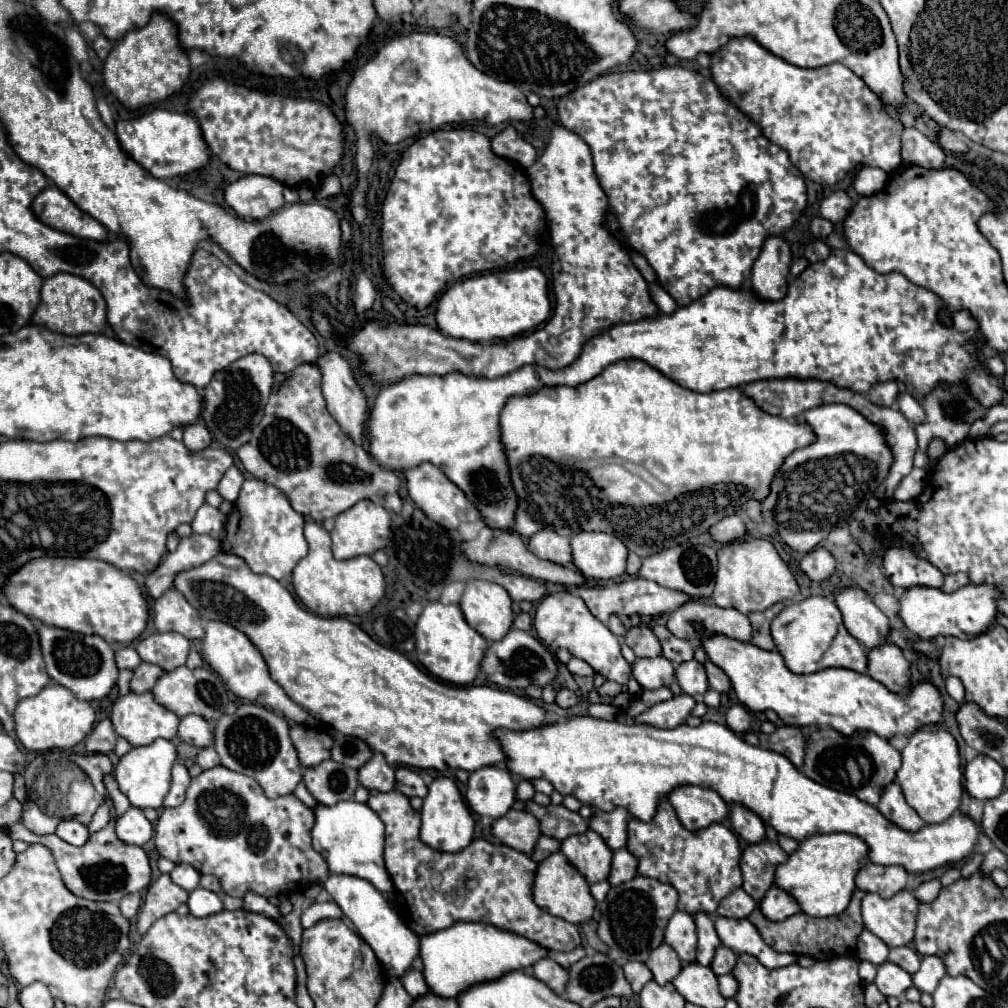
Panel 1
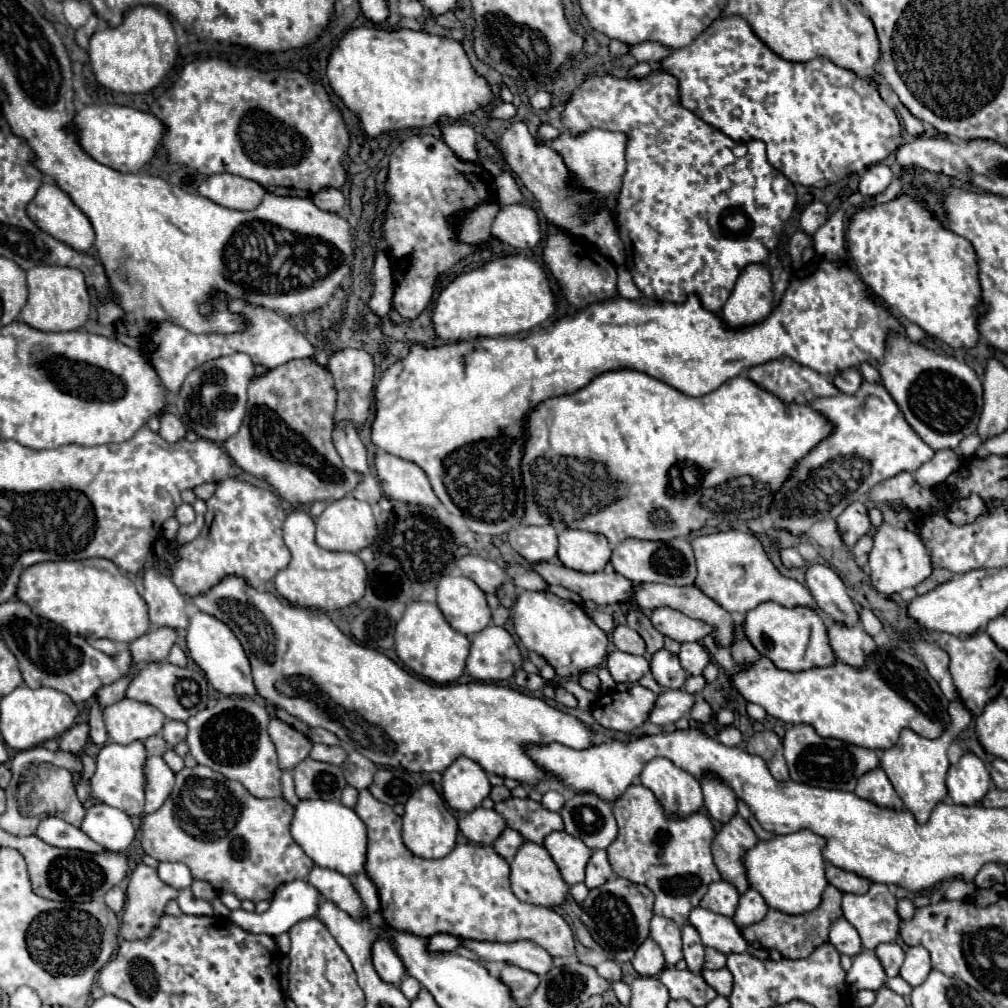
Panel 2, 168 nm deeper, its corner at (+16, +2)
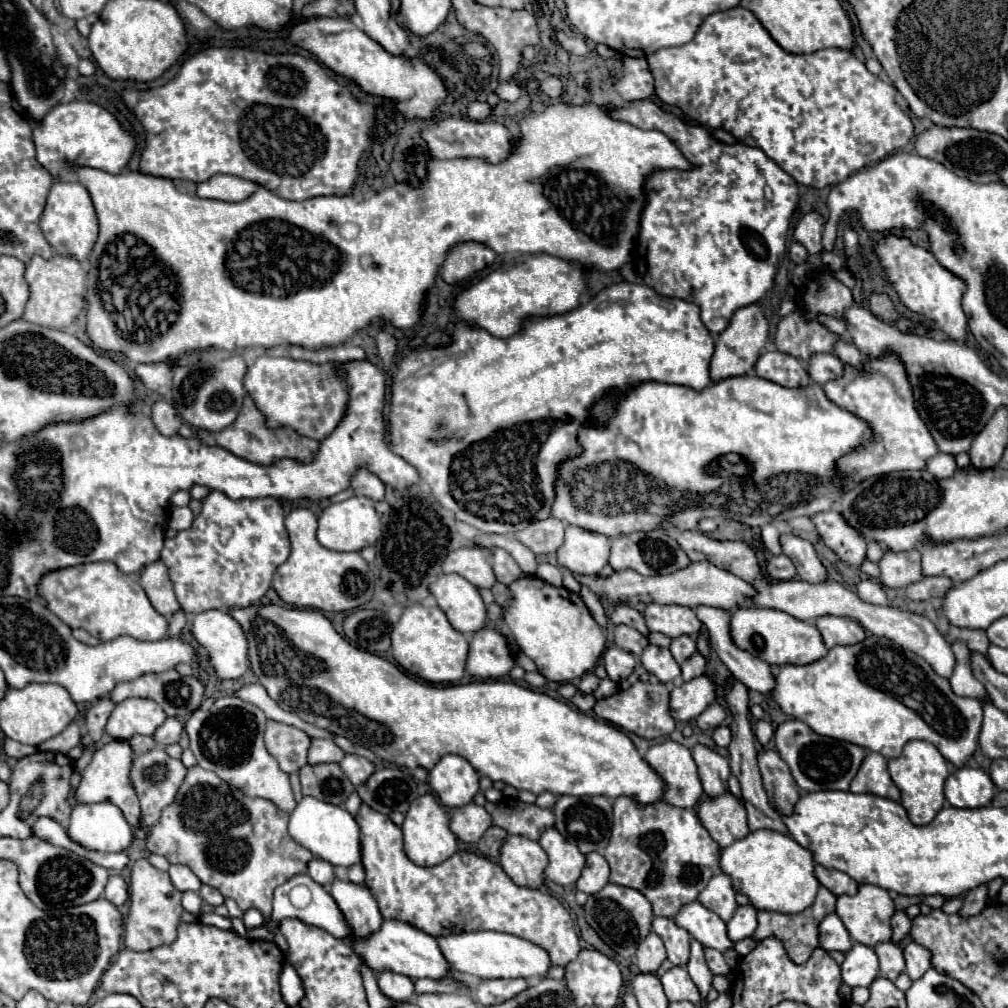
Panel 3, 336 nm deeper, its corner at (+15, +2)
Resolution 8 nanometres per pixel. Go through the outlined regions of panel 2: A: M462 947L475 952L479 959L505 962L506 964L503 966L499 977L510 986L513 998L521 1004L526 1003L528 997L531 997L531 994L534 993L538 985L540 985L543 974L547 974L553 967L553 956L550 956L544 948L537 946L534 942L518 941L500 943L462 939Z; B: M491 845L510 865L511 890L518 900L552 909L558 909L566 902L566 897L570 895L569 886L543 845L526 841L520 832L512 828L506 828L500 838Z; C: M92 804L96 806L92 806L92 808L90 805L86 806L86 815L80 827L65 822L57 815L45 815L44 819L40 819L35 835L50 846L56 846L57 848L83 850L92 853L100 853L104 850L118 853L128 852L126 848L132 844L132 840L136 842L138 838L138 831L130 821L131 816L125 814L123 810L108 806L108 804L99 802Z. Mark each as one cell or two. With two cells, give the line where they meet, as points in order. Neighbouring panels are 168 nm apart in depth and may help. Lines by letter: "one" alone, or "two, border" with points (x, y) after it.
A: two, border (506, 963), (514, 963), (529, 969), (540, 977)
B: two, border (526, 841), (517, 850), (511, 863)
C: two, border (79, 828), (92, 839), (105, 849)

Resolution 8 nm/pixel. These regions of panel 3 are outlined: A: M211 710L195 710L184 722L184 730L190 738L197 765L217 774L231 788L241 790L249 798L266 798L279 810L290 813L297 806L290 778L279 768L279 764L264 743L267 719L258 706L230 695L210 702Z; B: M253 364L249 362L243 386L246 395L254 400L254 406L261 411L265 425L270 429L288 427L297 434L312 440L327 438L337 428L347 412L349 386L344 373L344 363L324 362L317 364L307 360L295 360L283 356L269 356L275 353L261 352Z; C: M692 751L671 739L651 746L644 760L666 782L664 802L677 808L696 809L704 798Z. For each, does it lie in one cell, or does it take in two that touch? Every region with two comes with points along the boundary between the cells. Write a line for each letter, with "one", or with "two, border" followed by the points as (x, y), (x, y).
A: one
B: one
C: one

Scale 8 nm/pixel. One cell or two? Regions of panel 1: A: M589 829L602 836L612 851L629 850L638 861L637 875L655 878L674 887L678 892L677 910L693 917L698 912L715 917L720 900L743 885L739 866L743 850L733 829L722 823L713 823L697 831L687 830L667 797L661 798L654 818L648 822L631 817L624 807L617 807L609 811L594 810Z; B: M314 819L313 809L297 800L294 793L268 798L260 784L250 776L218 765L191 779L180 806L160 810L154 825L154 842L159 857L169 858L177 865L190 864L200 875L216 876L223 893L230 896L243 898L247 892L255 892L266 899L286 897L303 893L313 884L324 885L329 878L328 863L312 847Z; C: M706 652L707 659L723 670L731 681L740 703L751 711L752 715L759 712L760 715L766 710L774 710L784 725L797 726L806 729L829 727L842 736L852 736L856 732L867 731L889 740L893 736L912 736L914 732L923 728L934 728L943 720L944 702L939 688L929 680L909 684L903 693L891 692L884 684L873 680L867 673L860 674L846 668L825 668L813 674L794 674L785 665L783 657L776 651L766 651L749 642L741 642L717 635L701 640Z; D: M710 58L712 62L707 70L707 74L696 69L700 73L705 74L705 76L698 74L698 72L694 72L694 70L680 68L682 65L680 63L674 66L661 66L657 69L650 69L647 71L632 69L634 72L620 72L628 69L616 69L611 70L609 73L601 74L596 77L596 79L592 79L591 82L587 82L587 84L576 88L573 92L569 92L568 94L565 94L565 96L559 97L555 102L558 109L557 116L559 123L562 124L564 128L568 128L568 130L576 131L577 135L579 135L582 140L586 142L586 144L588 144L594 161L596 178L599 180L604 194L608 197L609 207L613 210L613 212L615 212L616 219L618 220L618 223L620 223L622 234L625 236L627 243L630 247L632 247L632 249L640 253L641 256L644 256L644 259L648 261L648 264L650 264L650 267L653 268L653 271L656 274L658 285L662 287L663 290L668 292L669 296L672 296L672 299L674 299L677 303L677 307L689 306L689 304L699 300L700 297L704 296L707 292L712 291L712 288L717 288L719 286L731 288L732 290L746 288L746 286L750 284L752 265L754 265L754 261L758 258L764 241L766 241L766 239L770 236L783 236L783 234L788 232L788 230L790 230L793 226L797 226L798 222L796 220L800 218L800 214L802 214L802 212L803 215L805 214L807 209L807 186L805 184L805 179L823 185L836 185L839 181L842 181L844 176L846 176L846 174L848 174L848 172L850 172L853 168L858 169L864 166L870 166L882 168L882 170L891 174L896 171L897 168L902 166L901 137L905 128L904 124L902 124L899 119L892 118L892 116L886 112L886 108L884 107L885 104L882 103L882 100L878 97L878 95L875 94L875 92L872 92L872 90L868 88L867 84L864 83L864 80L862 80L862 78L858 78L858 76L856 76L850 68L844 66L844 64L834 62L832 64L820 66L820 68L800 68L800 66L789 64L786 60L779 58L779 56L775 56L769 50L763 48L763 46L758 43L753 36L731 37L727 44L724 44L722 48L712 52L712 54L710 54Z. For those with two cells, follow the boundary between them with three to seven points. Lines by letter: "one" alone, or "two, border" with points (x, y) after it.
A: two, border (631, 817), (627, 824), (625, 847)
B: one
C: one
D: two, border (707, 73), (718, 90), (787, 154), (805, 178)

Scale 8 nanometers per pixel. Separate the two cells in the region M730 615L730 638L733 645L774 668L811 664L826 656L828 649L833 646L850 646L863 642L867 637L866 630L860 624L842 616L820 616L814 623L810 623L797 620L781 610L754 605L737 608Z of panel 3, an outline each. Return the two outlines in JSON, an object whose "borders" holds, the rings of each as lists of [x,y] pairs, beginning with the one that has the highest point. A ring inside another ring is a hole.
{"borders":[[[[748,605],[737,608],[730,615],[730,638],[733,645],[737,646],[738,650],[767,662],[771,667],[811,664],[821,660],[828,652],[814,623],[797,620],[781,610]]],[[[825,615],[815,619],[814,626],[821,633],[821,639],[827,649],[833,646],[850,646],[863,642],[867,632],[860,624],[842,616]]]]}

